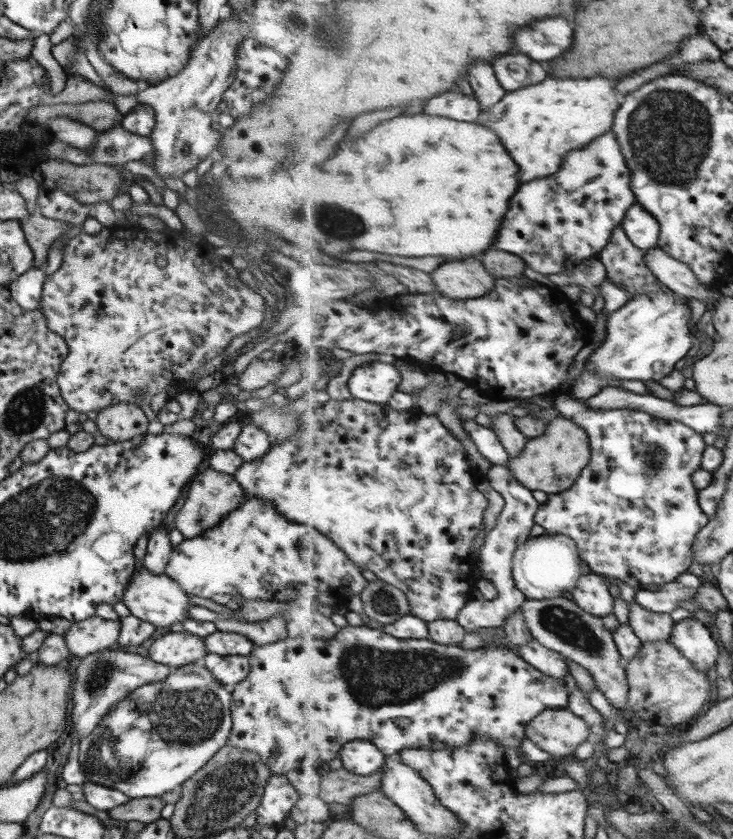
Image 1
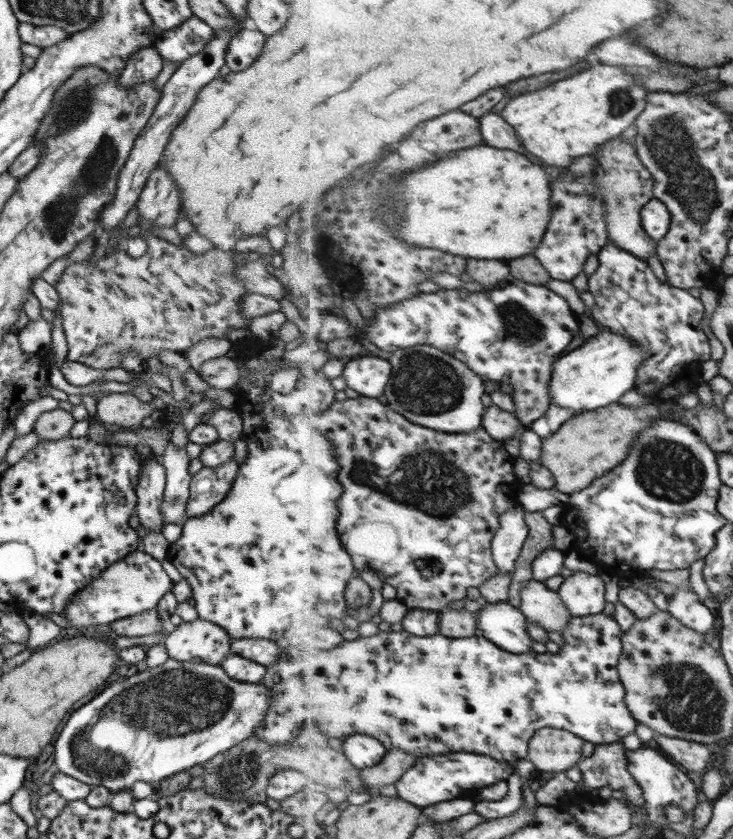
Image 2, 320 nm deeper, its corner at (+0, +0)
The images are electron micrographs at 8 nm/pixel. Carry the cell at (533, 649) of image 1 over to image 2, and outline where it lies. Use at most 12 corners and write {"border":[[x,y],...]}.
{"border":[[485,602],[479,633],[503,650],[533,652],[528,618],[506,602]]}

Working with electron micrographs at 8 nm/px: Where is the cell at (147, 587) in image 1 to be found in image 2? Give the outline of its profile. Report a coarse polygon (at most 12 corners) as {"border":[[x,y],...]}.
{"border":[[131,552],[76,590],[60,614],[75,630],[151,610],[172,584]]}

